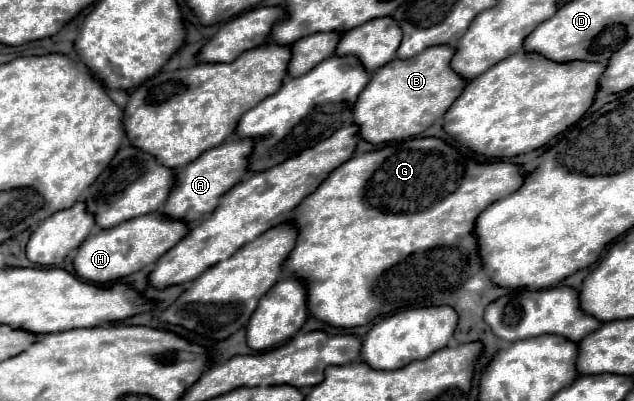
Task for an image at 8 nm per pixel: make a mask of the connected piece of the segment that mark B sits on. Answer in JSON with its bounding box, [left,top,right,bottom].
[353,45,467,145]

